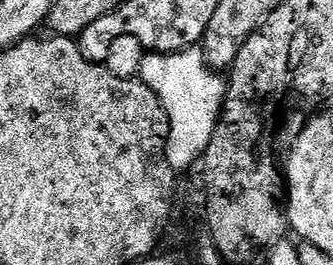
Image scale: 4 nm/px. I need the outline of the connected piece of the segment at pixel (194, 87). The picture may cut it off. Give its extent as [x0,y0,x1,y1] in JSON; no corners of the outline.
[138,48,226,171]

